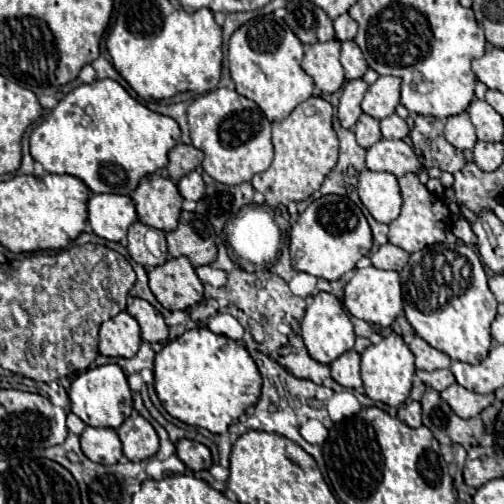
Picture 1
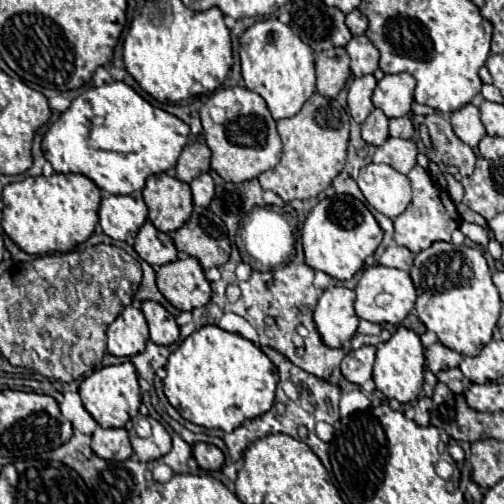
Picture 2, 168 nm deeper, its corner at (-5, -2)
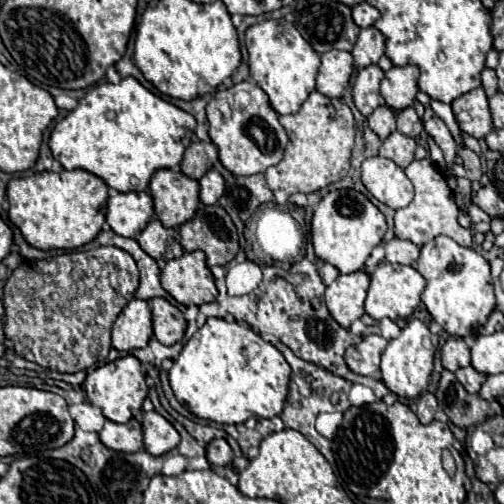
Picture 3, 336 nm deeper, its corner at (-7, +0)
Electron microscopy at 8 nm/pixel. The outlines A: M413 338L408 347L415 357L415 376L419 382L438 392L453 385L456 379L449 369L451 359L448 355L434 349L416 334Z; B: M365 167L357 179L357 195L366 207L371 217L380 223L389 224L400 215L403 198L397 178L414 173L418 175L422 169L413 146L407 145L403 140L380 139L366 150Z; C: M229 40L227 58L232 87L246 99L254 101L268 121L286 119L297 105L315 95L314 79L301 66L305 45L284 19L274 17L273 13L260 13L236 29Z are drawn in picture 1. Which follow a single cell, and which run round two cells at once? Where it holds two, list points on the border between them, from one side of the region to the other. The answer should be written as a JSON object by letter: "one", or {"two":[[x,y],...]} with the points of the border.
{"A":{"two":[[448,368],[435,368],[429,371],[416,370]]},"B":{"two":[[367,169],[385,170],[396,178]]},"C":"one"}

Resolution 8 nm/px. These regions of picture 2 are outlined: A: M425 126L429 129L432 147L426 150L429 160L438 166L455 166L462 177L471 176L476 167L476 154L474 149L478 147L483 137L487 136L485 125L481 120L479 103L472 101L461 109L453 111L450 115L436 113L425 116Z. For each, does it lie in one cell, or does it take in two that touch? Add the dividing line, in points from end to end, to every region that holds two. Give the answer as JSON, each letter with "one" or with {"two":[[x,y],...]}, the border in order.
{"A":{"two":[[449,115],[452,130],[473,149]]}}

